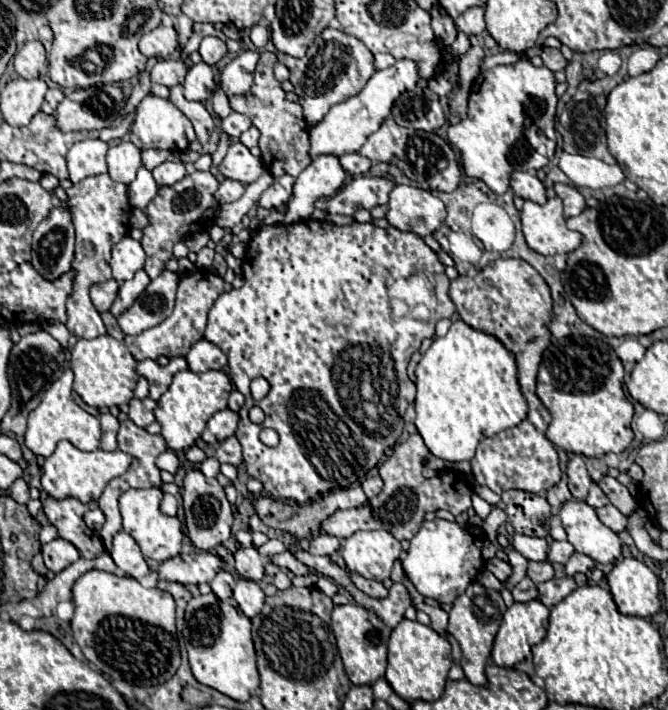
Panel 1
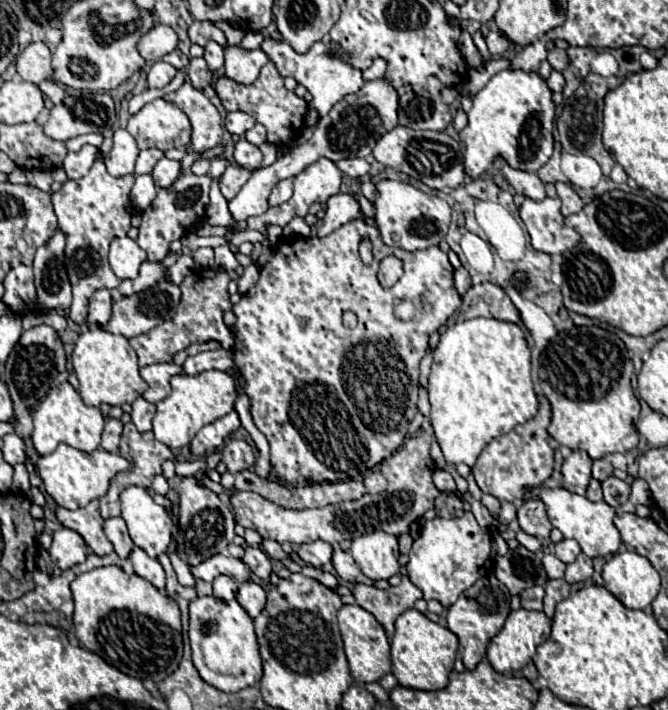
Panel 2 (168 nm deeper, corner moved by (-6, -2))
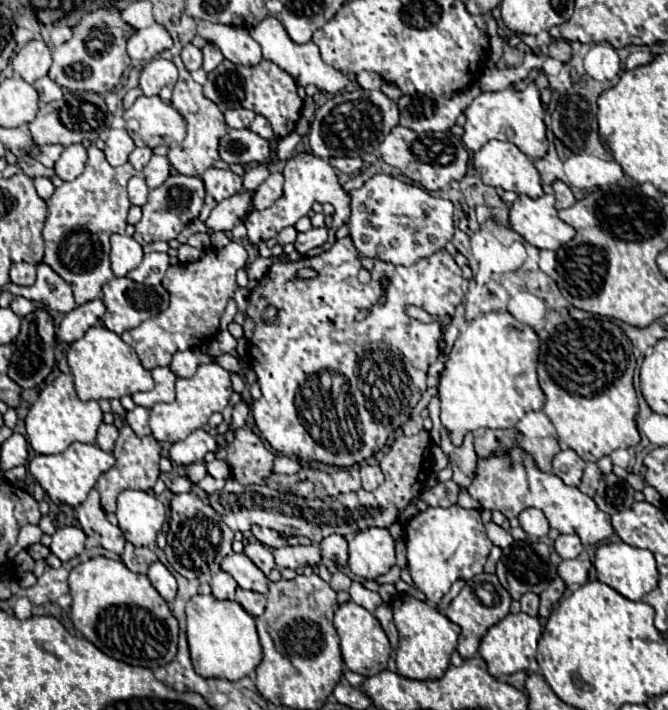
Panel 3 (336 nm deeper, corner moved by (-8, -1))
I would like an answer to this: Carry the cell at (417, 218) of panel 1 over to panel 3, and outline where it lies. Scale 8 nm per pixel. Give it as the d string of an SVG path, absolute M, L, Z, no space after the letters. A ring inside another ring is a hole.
M376 174L362 188L350 190L348 234L358 256L410 266L444 248L454 236L452 202L394 176Z

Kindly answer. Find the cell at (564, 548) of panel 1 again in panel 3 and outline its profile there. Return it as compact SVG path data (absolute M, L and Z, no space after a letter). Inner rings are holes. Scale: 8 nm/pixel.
M560 534L556 538L554 548L562 558L576 558L584 550L584 546L582 546L582 542L580 542L580 538L576 534L570 534L570 536L568 534Z

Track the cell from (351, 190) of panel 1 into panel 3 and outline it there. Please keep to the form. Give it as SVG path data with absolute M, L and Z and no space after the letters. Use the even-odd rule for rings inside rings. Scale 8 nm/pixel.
M312 228L304 234L298 234L298 238L294 242L294 248L300 254L306 254L308 250L312 250L316 246L322 246L326 240L328 240L328 228Z

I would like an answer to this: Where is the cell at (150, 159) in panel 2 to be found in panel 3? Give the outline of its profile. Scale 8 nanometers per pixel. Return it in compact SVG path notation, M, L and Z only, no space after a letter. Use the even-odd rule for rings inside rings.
M134 148L134 152L130 154L128 162L136 168L136 172L140 172L146 166L146 162L150 160L150 156L152 156L150 148Z

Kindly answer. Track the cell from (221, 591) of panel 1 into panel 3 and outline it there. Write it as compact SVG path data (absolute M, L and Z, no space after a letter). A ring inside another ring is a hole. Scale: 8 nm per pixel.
M218 570L218 572L212 576L210 586L212 586L212 594L214 594L216 598L228 598L228 600L234 600L236 580L234 580L228 572Z

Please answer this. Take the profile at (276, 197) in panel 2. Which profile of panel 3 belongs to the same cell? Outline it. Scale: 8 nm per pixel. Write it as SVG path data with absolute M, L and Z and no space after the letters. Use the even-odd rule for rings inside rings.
M270 174L254 192L252 192L252 208L264 210L272 206L282 196L284 176L282 174Z

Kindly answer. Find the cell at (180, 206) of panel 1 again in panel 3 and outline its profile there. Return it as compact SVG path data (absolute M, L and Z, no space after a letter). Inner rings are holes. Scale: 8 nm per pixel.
M172 174L162 186L150 190L148 202L142 206L142 220L134 226L134 240L138 244L148 244L152 240L172 240L176 238L194 218L198 218L204 206L204 184L200 178Z

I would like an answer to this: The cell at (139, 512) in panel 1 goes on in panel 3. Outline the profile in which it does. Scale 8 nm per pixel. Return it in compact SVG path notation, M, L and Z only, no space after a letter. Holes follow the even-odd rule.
M124 490L116 506L118 526L128 542L134 546L154 546L156 534L166 520L164 504L150 492Z

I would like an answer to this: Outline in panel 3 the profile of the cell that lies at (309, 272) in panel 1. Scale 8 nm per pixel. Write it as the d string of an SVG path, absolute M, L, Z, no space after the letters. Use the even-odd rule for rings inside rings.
M348 236L336 240L330 250L314 258L272 264L248 298L248 316L256 322L250 340L250 364L262 386L262 398L252 402L252 416L260 434L278 454L296 456L306 462L318 454L318 462L340 468L352 466L380 452L390 434L410 418L412 408L426 390L428 368L440 356L438 342L442 338L442 322L416 322L404 314L404 306L416 304L436 318L454 316L456 306L464 298L462 282L462 270L446 250L438 250L430 258L422 258L406 268L360 258ZM304 266L318 270L318 278L294 280L294 274ZM360 268L370 270L372 280L368 284L358 282L356 276ZM384 278L388 280L386 290L382 288ZM380 296L386 298L384 306L376 304ZM266 306L278 308L278 320L274 324L262 322L262 310ZM362 308L368 308L370 314L364 320L356 320L356 314Z

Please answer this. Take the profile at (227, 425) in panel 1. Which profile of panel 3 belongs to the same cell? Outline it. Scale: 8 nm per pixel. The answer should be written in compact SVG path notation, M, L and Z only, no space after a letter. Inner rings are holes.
M196 430L186 440L172 444L168 450L168 458L176 464L188 466L194 462L202 462L204 454L214 452L214 450L216 450L216 440L208 432Z

